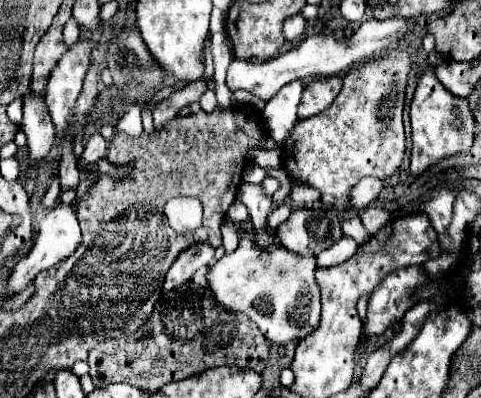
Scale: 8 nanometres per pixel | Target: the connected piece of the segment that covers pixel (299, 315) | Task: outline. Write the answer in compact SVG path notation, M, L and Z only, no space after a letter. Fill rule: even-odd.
M241 233L233 253L225 253L207 273L209 291L229 311L245 313L257 323L261 333L277 345L299 341L319 325L319 285L315 281L315 257L303 257L287 251L283 245L263 255L255 247L255 237Z

